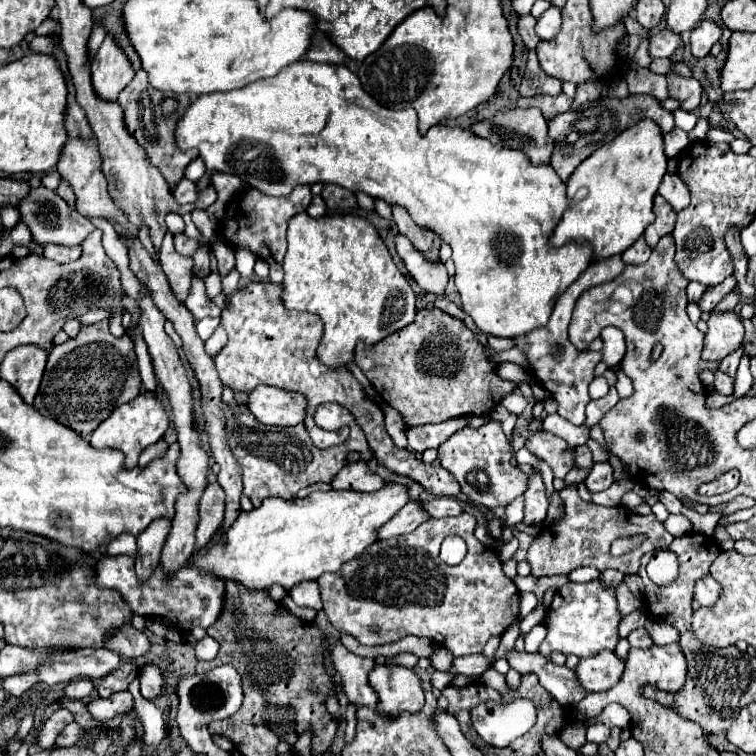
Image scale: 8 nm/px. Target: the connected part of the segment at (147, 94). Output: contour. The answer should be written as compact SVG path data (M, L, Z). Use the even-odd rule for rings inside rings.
M139 69L135 73L135 79L119 93L117 101L119 101L119 105L125 111L125 125L127 125L127 129L135 135L139 145L143 145L147 149L151 165L155 165L161 171L161 175L169 183L169 189L173 189L173 185L183 177L183 171L185 171L187 163L193 161L199 153L197 153L197 149L189 149L189 151L177 149L177 143L175 143L175 127L177 127L177 119L175 117L177 117L177 113L173 117L169 117L169 121L165 121L161 117L159 101L163 97L165 97L165 93L153 89L149 85L149 81L147 81L147 73L143 69Z

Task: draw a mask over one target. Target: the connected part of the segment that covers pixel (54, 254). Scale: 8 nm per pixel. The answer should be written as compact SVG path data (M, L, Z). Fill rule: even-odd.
M45 245L45 257L53 259L57 263L69 263L73 259L81 257L81 245L75 247L63 247L63 245Z

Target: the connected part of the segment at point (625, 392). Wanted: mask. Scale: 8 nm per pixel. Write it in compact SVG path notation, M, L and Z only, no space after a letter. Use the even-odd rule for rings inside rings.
M617 371L617 377L619 377L619 381L617 381L617 393L619 393L619 397L623 399L623 397L629 397L631 393L633 393L633 385L631 385L631 379L623 373L623 371Z

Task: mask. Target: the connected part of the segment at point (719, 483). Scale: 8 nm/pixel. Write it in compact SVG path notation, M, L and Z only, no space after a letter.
M733 469L714 481L701 485L698 489L698 493L707 496L722 494L737 487L739 481L740 474L736 469Z

